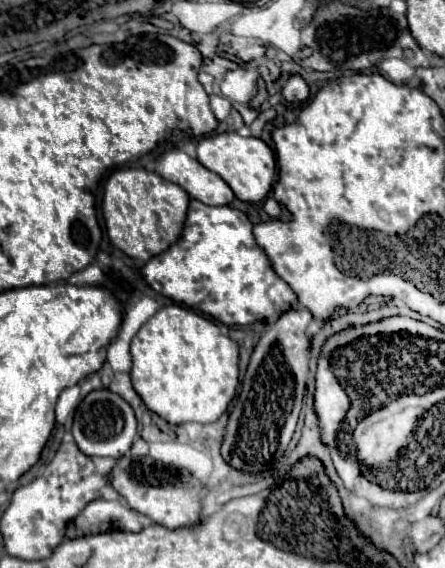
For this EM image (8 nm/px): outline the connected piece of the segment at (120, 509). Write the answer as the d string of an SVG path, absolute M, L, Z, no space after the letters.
M91 501L67 527L67 537L75 539L81 535L103 533L109 529L123 531L139 531L143 525L139 523L137 511L131 509L125 501Z

